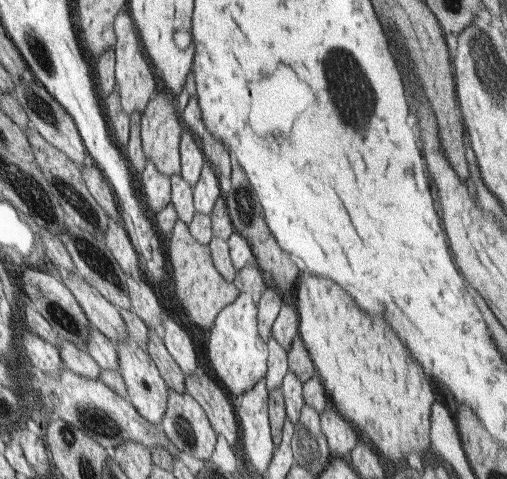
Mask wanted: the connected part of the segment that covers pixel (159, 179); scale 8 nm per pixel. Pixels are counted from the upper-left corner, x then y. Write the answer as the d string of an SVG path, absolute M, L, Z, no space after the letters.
M147 160L138 180L143 185L141 193L148 213L153 216L167 207L171 200L171 178L161 173L155 167L154 161Z

